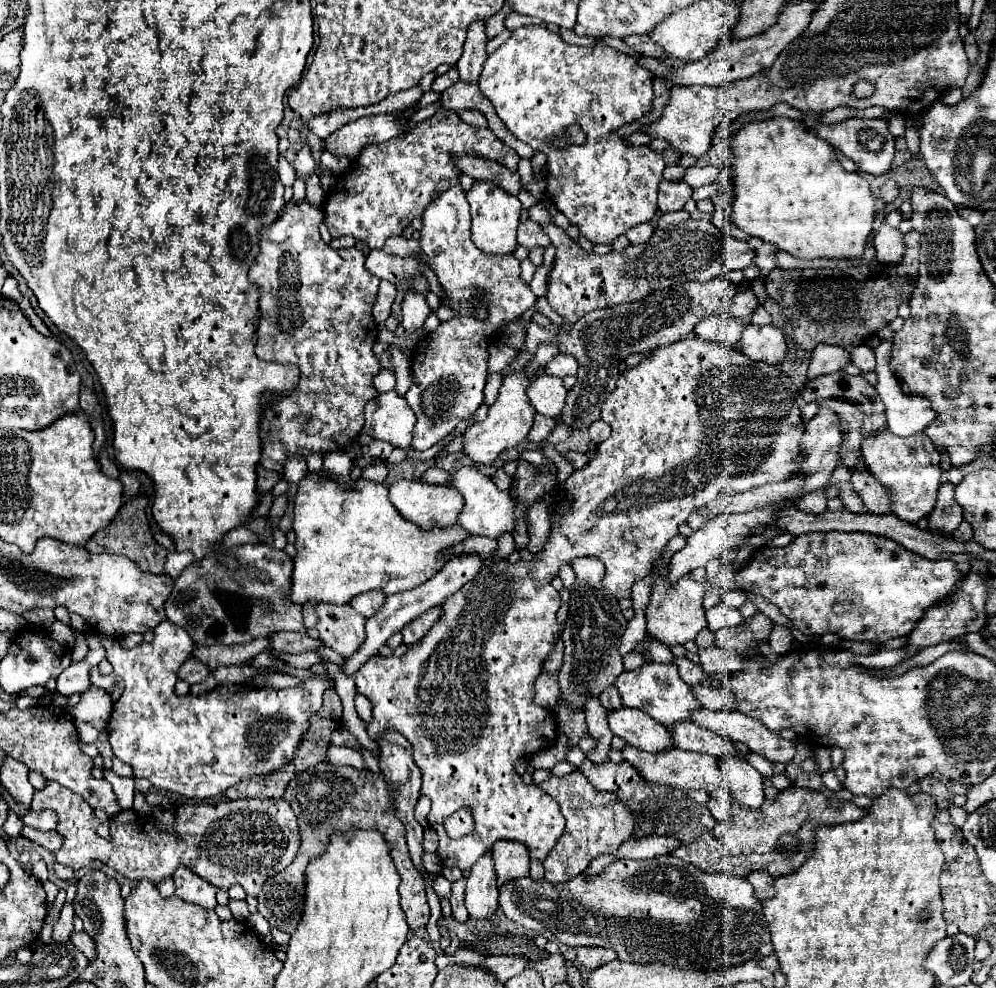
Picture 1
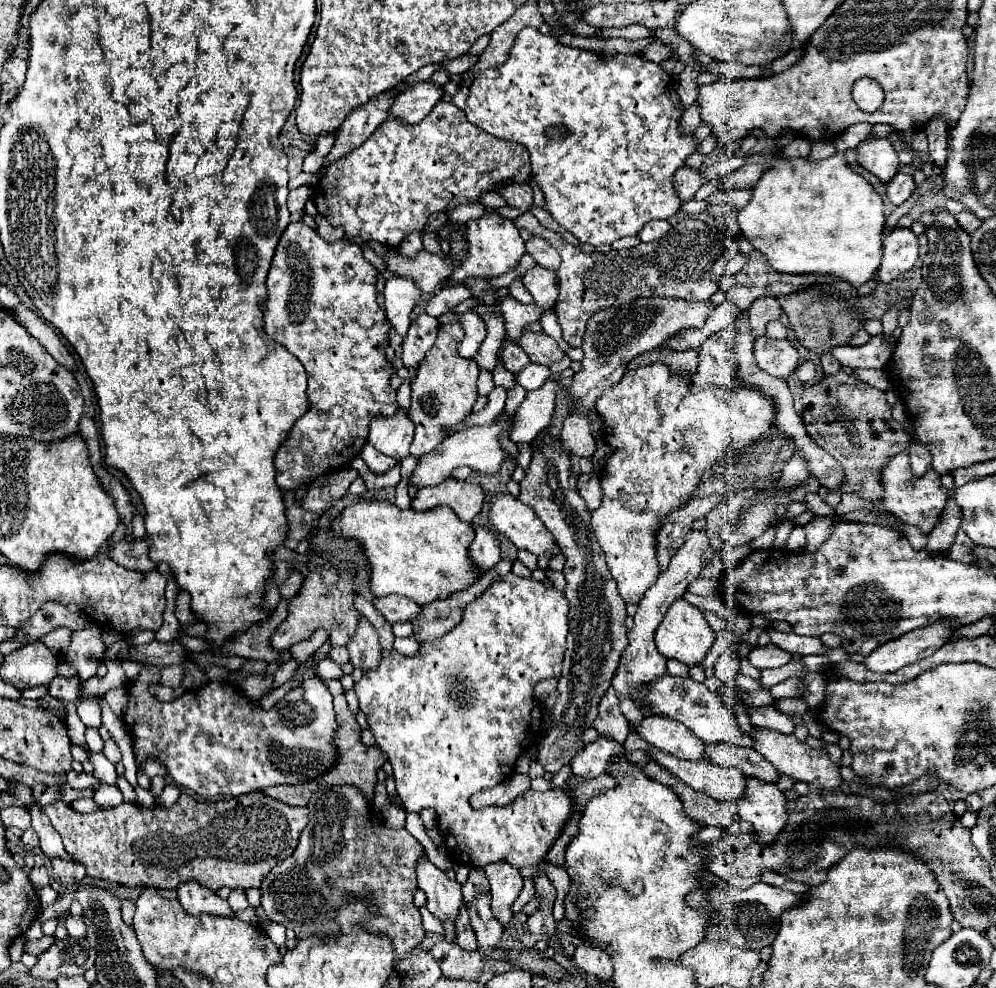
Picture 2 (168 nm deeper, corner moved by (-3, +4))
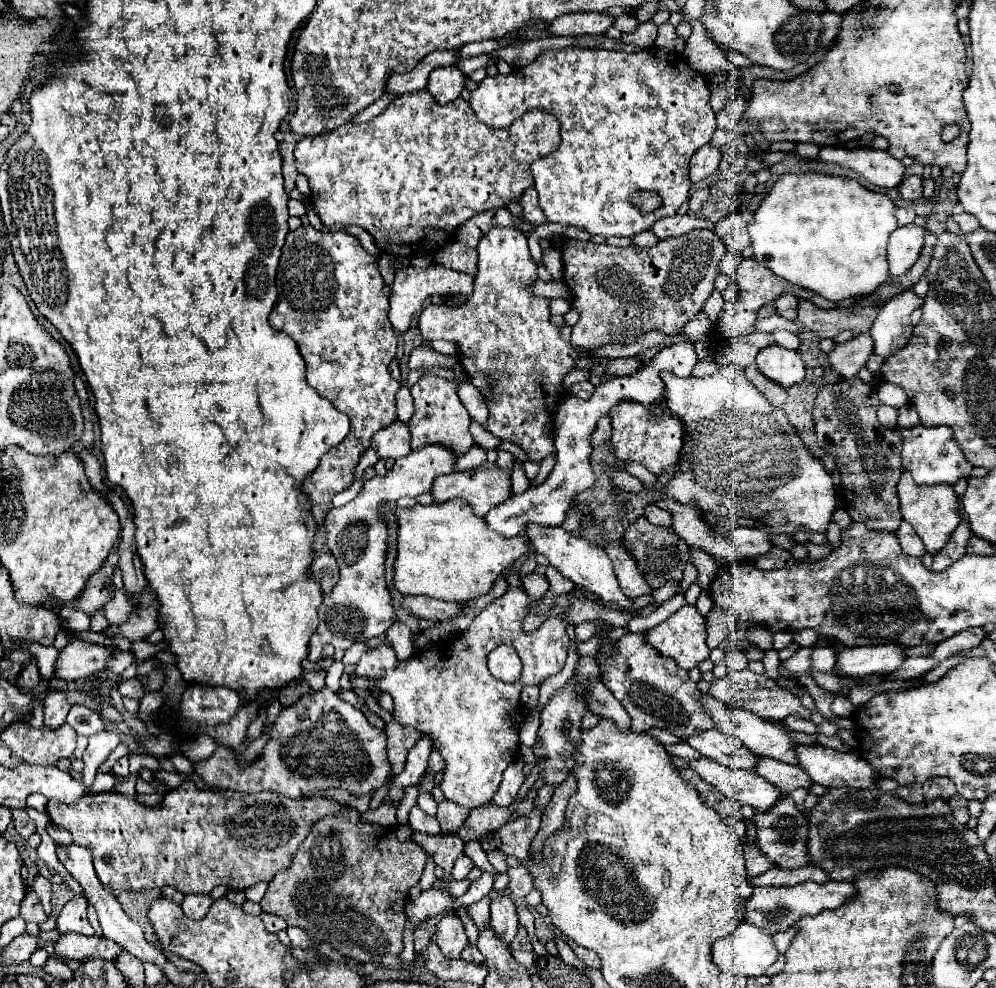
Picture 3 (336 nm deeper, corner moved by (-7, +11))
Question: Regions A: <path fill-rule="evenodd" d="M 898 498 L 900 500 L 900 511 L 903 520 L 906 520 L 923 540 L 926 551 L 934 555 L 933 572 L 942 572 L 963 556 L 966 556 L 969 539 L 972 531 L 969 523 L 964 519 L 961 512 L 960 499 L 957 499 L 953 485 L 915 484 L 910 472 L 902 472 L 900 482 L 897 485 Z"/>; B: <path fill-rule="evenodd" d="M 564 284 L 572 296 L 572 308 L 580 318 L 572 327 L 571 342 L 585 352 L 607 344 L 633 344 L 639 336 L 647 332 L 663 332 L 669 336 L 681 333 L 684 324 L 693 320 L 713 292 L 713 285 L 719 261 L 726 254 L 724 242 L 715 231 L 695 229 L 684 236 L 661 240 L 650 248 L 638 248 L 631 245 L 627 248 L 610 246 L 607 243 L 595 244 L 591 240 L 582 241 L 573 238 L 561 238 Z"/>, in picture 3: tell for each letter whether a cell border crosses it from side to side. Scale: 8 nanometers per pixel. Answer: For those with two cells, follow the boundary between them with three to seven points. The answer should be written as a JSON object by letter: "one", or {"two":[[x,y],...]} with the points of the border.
{"A":{"two":[[964,519],[952,532],[948,541],[934,555]]},"B":"one"}

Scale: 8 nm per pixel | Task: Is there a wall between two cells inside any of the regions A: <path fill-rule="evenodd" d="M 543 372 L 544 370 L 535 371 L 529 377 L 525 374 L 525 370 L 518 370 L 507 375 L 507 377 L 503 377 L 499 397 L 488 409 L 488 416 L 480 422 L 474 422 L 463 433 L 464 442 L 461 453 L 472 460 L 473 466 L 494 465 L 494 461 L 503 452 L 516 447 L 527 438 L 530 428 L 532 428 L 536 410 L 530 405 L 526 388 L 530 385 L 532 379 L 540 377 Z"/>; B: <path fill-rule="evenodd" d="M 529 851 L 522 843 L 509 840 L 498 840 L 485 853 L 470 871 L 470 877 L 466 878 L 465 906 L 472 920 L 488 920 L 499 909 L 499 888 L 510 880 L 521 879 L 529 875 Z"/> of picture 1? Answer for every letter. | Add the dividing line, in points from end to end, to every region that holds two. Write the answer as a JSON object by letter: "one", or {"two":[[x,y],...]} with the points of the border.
{"A":"one","B":{"two":[[491,851],[493,871],[498,888]]}}

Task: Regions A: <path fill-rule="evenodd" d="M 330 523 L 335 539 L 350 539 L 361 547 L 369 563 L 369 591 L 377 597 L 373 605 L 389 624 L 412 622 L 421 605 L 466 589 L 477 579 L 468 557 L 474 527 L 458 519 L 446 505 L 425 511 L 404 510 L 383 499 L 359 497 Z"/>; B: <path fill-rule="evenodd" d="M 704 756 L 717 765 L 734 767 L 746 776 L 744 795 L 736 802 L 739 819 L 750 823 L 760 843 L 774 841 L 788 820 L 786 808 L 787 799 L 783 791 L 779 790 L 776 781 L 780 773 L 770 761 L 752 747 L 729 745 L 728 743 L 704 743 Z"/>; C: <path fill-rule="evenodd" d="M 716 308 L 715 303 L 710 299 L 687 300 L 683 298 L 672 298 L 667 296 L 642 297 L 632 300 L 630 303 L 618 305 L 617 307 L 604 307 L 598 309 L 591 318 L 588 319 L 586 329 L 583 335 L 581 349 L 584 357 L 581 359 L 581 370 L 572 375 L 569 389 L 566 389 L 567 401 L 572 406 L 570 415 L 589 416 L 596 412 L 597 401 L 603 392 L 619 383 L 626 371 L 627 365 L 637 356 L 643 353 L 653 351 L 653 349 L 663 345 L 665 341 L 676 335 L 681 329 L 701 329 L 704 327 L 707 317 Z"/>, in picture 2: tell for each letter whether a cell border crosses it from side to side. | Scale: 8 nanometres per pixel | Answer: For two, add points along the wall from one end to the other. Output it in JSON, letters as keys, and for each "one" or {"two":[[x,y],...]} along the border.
{"A":{"two":[[377,597],[389,593],[401,594],[420,605]]},"B":{"two":[[746,777],[753,776],[761,780],[774,782]]},"C":"one"}

